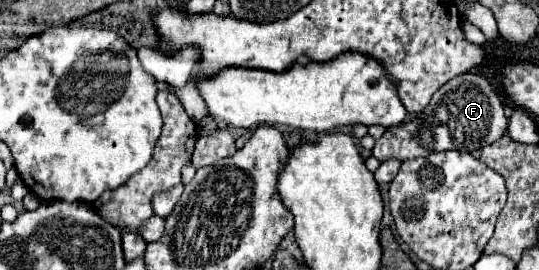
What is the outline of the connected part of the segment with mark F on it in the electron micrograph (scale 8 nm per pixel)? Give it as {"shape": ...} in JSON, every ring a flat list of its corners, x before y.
{"shape":[[464,72,450,82,446,82,430,100,424,112,420,112,410,122,402,122,388,128,382,138,376,140,372,156,380,162,396,158,410,160,418,156,430,156,434,152,458,150,474,152,486,146,486,142,498,140,508,128,508,118,504,114,504,104,500,104,498,92,490,86,490,80,478,72]]}

